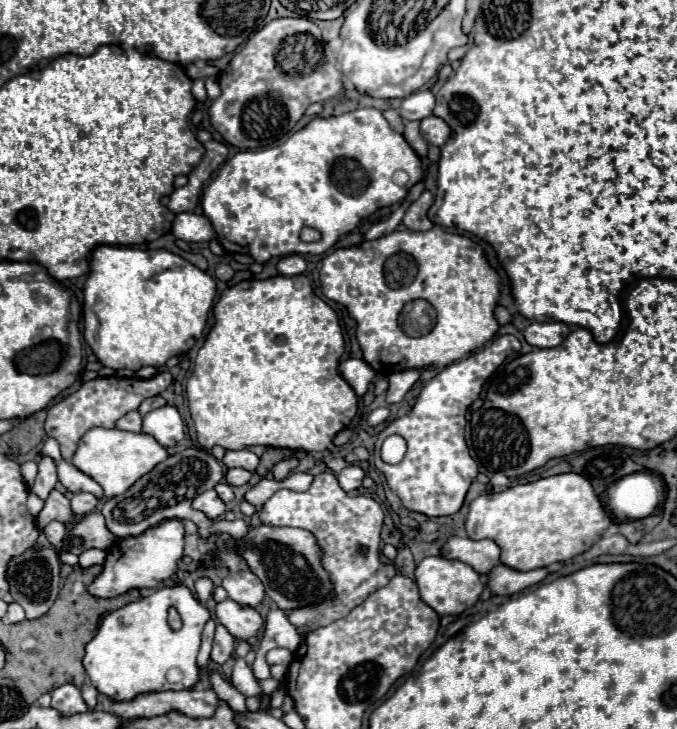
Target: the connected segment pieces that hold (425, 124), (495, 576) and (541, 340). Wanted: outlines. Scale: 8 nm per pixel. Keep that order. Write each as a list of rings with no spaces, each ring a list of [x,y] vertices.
[[[429,116],[429,118],[421,120],[421,136],[423,136],[429,144],[441,148],[441,146],[449,140],[451,130],[449,130],[449,126],[447,126],[441,118]]]
[[[499,564],[489,574],[489,588],[493,594],[509,596],[509,594],[517,594],[529,586],[539,584],[541,580],[547,578],[547,574],[549,574],[547,568],[535,568],[529,572],[521,572],[521,570],[509,568],[505,564]]]
[[[531,322],[523,334],[527,344],[535,348],[555,348],[563,344],[569,332],[569,326],[563,322]]]

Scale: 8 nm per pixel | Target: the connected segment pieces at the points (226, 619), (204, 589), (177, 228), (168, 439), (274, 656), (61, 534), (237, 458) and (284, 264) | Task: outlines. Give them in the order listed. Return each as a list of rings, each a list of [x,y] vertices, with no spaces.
[[[229,598],[217,604],[215,614],[219,622],[229,630],[229,634],[237,640],[255,638],[265,628],[265,620],[259,616],[255,608],[241,608],[237,602]]]
[[[207,578],[197,580],[197,600],[205,604],[205,602],[211,598],[211,594],[213,594],[213,584],[211,584],[211,580],[207,580]]]
[[[193,212],[177,214],[173,222],[173,236],[185,242],[211,242],[217,238],[213,226],[209,224],[209,218]]]
[[[163,406],[143,416],[143,432],[151,434],[161,446],[175,446],[185,438],[185,422],[177,408]]]
[[[275,648],[275,650],[267,652],[267,662],[269,664],[289,664],[291,658],[293,658],[293,654],[285,648]]]
[[[49,522],[45,528],[43,528],[47,540],[51,542],[51,546],[55,548],[61,548],[63,546],[63,538],[65,538],[65,524],[61,522]]]
[[[231,450],[225,454],[223,464],[227,468],[243,468],[243,470],[255,472],[259,466],[259,458],[251,450]]]
[[[291,254],[291,256],[283,258],[283,260],[277,264],[277,270],[279,270],[283,276],[295,276],[295,274],[303,274],[306,269],[306,261],[298,254]]]

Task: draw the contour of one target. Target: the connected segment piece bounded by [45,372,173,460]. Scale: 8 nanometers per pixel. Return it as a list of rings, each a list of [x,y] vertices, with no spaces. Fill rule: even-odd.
[[[159,372],[153,378],[141,380],[141,378],[119,378],[119,376],[111,376],[111,378],[95,378],[89,382],[83,382],[81,388],[75,394],[69,394],[67,398],[63,398],[61,402],[57,402],[55,406],[49,408],[47,412],[47,420],[45,420],[45,432],[49,438],[55,438],[61,446],[61,456],[65,456],[65,460],[71,460],[83,434],[91,428],[115,428],[117,420],[121,416],[125,416],[131,410],[137,410],[139,404],[145,398],[157,396],[163,390],[167,390],[167,386],[171,386],[173,376],[171,372]]]

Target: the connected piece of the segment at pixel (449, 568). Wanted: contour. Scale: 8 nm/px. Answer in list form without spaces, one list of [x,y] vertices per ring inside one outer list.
[[[443,556],[423,558],[415,570],[415,582],[419,586],[421,600],[429,604],[439,616],[459,616],[461,612],[469,610],[485,588],[479,574],[469,564],[459,560],[445,560]]]

